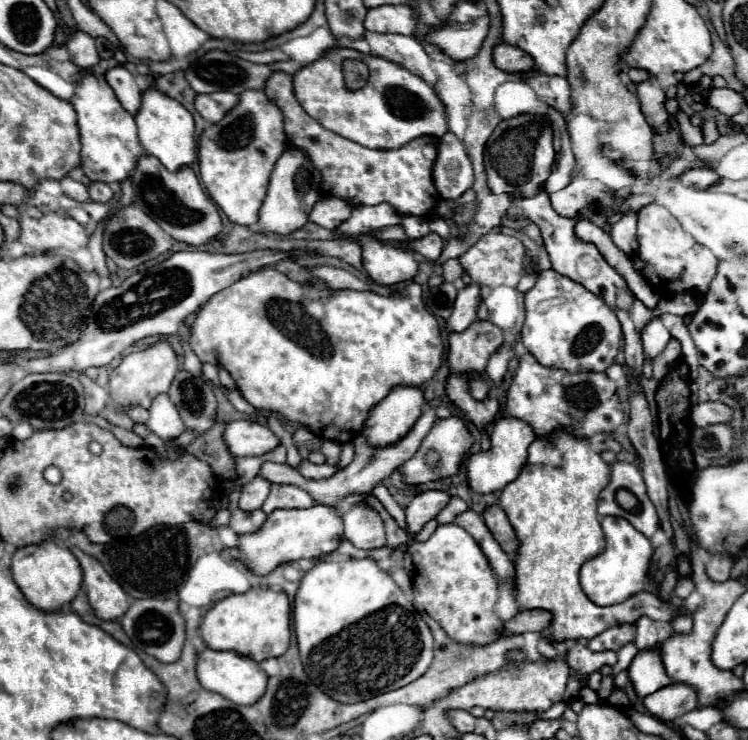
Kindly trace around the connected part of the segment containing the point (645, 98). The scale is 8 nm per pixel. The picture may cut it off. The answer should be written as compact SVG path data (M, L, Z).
M650 77L646 81L642 81L636 89L638 101L642 103L642 113L646 115L646 121L650 123L650 127L654 127L654 133L658 135L666 135L670 133L670 115L666 111L666 93L660 87L660 83Z

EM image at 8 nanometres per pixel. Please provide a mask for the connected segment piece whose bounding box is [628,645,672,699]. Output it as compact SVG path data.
M658 645L656 651L640 651L634 657L634 661L628 669L628 675L634 683L638 697L642 697L642 699L672 683L672 679L668 677L662 665L660 645Z

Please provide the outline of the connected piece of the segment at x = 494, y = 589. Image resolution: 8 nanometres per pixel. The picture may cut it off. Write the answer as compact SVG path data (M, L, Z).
M456 523L438 525L438 529L430 535L430 539L410 543L404 555L406 555L406 571L412 585L414 603L418 603L434 621L438 621L450 639L468 647L484 647L502 637L504 621L494 613L494 605L500 597L498 579L490 567L490 561L478 547L478 541L468 531L458 527Z

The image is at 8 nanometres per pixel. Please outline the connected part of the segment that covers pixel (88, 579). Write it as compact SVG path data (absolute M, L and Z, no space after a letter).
M70 547L70 551L82 565L84 591L96 617L102 621L122 619L126 607L130 607L128 595L122 591L122 587L104 571L104 567L94 557L82 553L78 547Z

